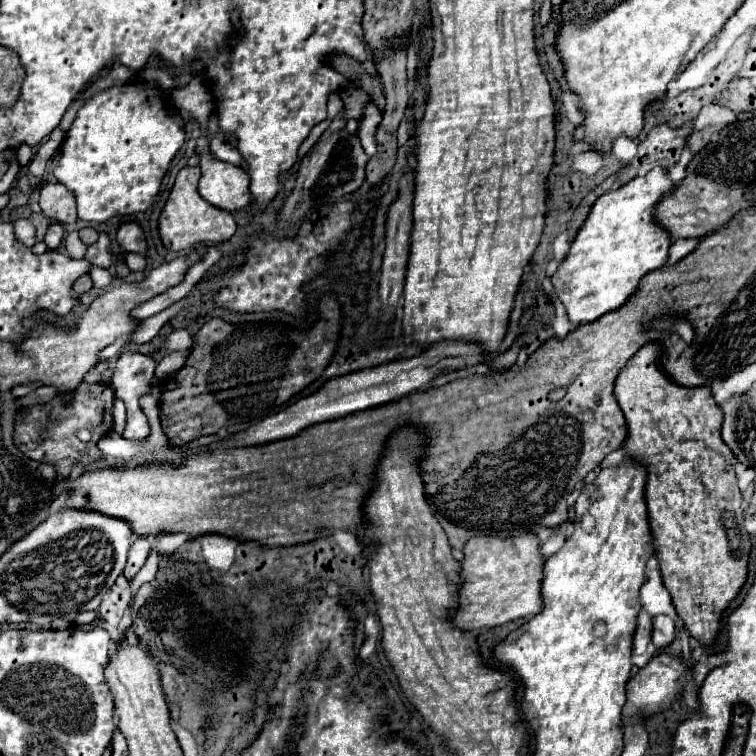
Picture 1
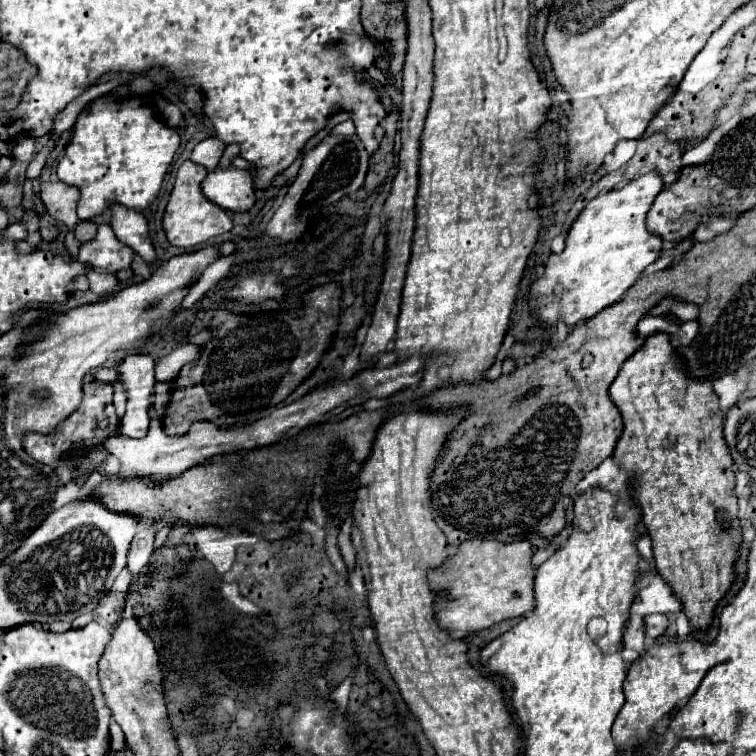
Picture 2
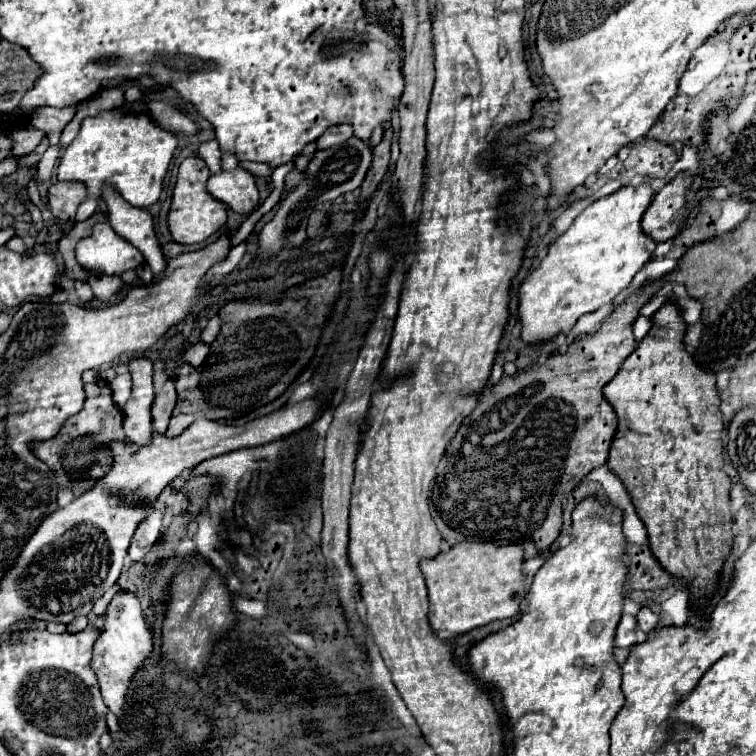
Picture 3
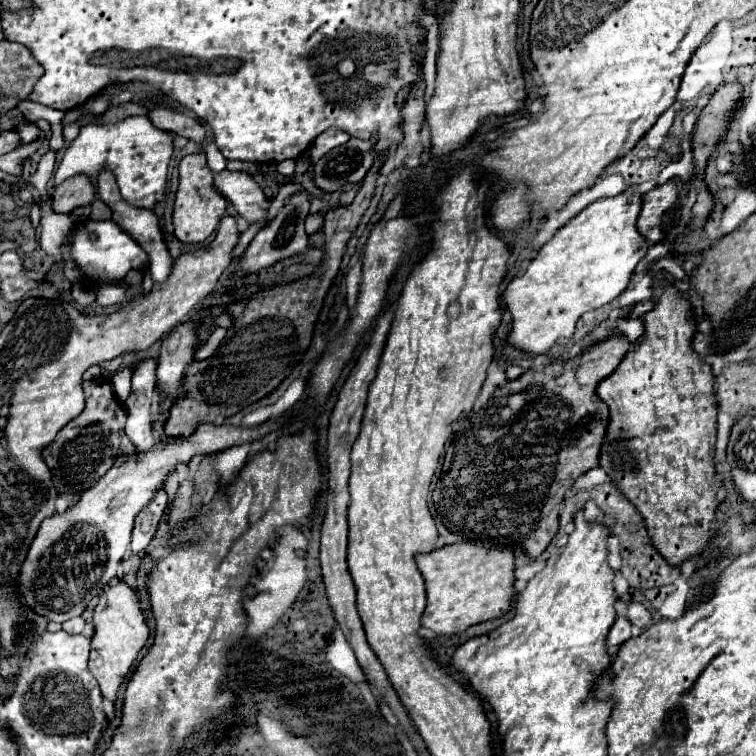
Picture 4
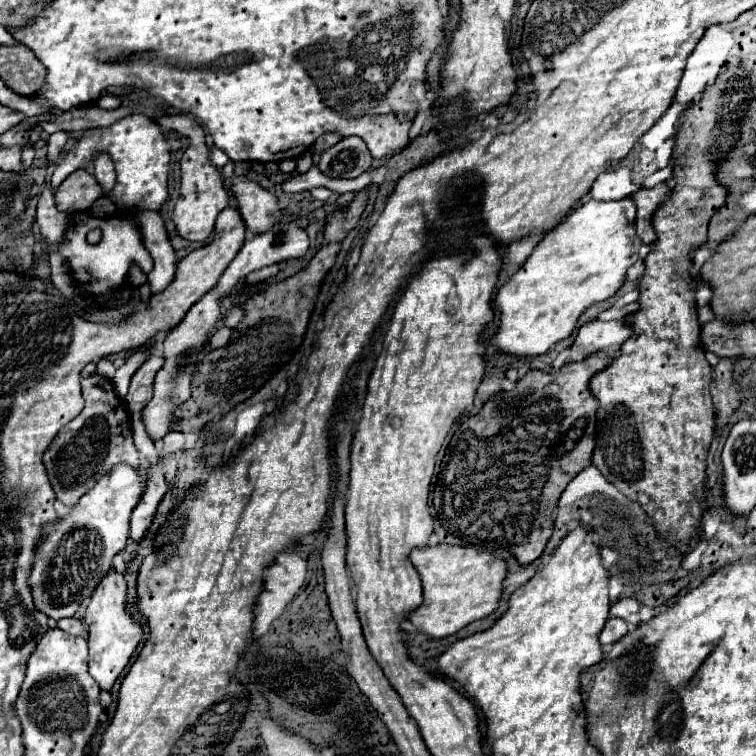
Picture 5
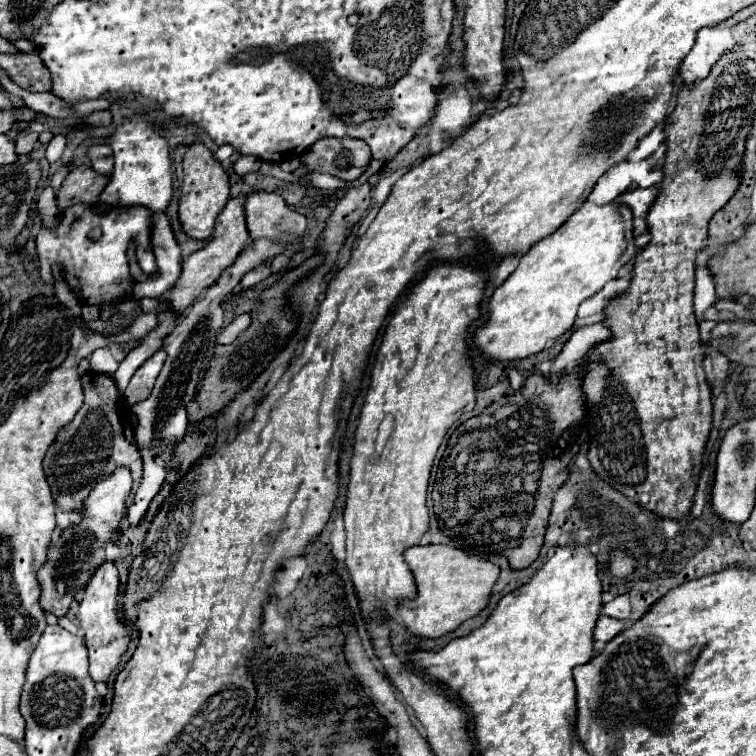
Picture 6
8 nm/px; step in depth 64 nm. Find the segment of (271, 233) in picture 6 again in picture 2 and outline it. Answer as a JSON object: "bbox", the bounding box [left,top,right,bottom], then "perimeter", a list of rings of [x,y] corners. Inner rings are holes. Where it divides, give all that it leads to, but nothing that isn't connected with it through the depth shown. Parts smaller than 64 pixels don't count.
{"bbox":[202,168,256,212],"perimeter":[[[216,168],[204,178],[202,192],[208,200],[232,212],[246,212],[246,208],[256,204],[254,176],[250,170]]]}

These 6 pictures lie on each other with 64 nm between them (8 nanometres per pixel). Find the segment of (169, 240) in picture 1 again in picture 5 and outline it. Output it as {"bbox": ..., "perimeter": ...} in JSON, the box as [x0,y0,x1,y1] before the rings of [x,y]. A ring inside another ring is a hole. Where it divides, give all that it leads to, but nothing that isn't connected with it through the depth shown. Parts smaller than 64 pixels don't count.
{"bbox":[160,116,228,242],"perimeter":[[[160,116],[164,128],[178,130],[184,136],[190,136],[190,148],[184,152],[180,160],[180,170],[182,170],[182,188],[180,188],[180,198],[174,208],[174,224],[180,232],[182,238],[202,242],[206,240],[212,230],[214,230],[214,220],[218,212],[222,212],[228,206],[228,190],[222,180],[222,172],[210,162],[210,150],[204,142],[204,132],[202,128],[188,116]]]}

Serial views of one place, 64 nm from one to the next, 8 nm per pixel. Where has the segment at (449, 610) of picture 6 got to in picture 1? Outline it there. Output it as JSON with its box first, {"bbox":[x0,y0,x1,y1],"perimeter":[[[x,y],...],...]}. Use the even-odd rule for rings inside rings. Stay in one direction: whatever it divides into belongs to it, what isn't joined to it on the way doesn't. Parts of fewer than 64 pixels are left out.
{"bbox":[448,534,542,630],"perimeter":[[[522,534],[518,538],[498,538],[498,536],[478,536],[464,544],[464,560],[460,562],[462,586],[458,590],[458,610],[448,614],[452,626],[460,630],[482,630],[506,624],[510,620],[536,616],[542,608],[540,604],[540,580],[542,580],[542,554],[540,544],[534,534]]]}

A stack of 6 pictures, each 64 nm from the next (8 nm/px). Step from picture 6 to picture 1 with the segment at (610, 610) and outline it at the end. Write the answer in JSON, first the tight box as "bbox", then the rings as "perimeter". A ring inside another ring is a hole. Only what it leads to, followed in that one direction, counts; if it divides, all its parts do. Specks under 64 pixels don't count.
{"bbox":[652,616,674,648],"perimeter":[[[670,616],[652,618],[652,642],[656,648],[664,648],[674,640],[674,620]]]}

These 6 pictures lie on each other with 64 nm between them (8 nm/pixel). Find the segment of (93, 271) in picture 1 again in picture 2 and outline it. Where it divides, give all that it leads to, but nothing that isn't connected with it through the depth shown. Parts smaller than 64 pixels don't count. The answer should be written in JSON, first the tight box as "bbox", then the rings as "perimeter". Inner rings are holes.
{"bbox":[86,268,119,296],"perimeter":[[[98,268],[90,270],[86,276],[88,276],[88,280],[90,280],[90,290],[92,290],[94,294],[100,294],[100,296],[108,294],[108,292],[119,283],[115,274],[98,270]]]}

